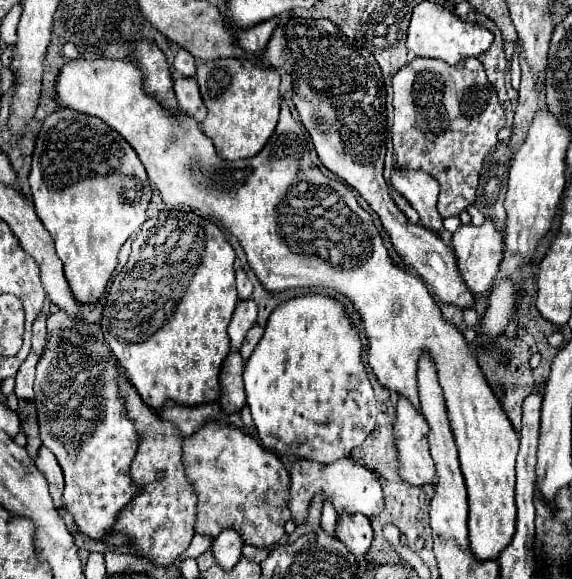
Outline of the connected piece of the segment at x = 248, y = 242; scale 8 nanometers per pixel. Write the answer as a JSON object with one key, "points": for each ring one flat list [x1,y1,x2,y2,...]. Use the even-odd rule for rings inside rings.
{"points":[[87,58,69,60,69,62,61,68,61,72,59,72,59,80,57,80,57,100,59,100,59,106,67,106,67,108,73,108,73,110,83,112,83,114,89,114,89,116,97,116,97,118,101,118,103,122,107,122,109,126,113,126,113,128,133,146,133,150,135,150,137,156,141,158,141,162,143,162,143,166,145,166,145,170,147,170,147,174,149,174,149,180,157,186,157,190,159,190,163,202,167,204,167,208,173,208,173,210,193,210,193,212,199,212,201,216,211,216,211,218,219,220,219,222,239,240,241,248,245,250,245,256,247,256,247,262,249,262,251,270,255,272,255,276,261,280,261,284,263,284,269,292,281,292,281,290,289,290,289,288,313,288,313,286,315,286,315,288,331,288,331,290,337,290,337,292,345,294,345,296,355,304,355,308,359,310,359,314,361,314,361,318,363,318,363,324,365,324,365,330,367,330,367,338,369,338,369,364,371,364,371,368,373,368,373,372,375,372,379,384,383,384,385,388,389,388,389,390,401,394,403,398,407,398,417,410,419,410,417,362,419,362,419,358,421,358,423,354,429,354,429,356,431,356,431,360,435,362,435,368,437,368,439,384,441,384,441,388,443,388,443,398,445,398,445,406,447,406,447,418,449,418,449,424,451,424,451,432,453,432,455,444,457,444,457,448,459,448,461,472,463,472,465,484,467,484,467,496,469,496,469,542,471,542,471,550,473,550,473,554,475,554,479,560,497,558,499,552,511,542,511,538,513,538,513,534,515,534,515,456,517,456,517,452,519,452,519,434,513,430,511,422,507,420,507,414,503,412,499,400,495,398,491,386,487,384,487,378,485,378,483,370,479,368,477,356,475,356,475,352,471,350,469,342,465,340,465,336,461,334,461,330,459,330,455,324,443,320,443,316,441,316,441,312,439,312,439,306,437,306,437,302,433,300,433,296,429,294,425,282,423,282,421,278,417,278,415,274,409,274,409,272,397,268,397,266,391,262,391,258,387,256,387,248,383,246,383,240,381,240,377,228,373,226,373,220,371,220,369,212,365,212,365,210,359,206,359,202,357,202,357,198,355,198,351,186,343,184,343,182,337,180,337,178,331,178,329,174,325,174,323,170,319,170,319,168,311,162,311,158,309,158,309,150,311,150,311,146,309,146,309,144,311,144,309,134,305,134,305,128,303,128,299,122,293,120,293,116,291,116,287,104,281,106,279,124,277,124,275,132,271,134,271,138,267,140,265,148,263,148,257,156,245,158,245,160,237,160,237,162,223,162,223,160,215,154,211,140,201,132,201,128,199,128,199,124,195,122,193,116,185,114,183,110,177,110,177,112,173,114,173,112,169,112,163,104,155,102,155,98,143,88,143,74,141,74,141,70,139,70,137,64,133,64,131,60,105,60,105,58,99,58,99,60,87,60],[299,180,307,180,311,188,323,186,323,188,335,190,335,192,339,192,339,194,323,194,323,198,301,198,301,196,297,194,297,190,295,190]]}

